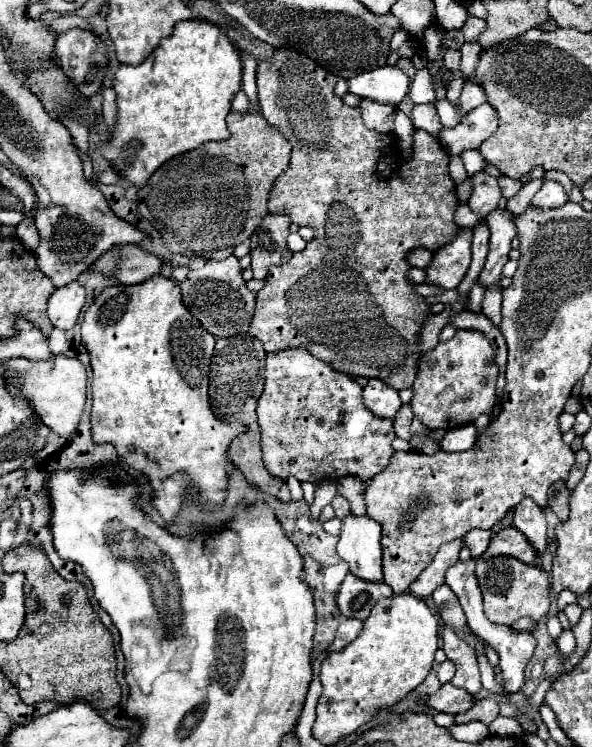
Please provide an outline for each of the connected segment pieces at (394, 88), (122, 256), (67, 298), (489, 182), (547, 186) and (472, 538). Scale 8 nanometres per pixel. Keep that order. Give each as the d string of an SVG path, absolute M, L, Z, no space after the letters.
M383 66L349 80L349 92L381 104L389 104L393 108L397 108L397 104L405 98L407 90L409 78L395 66Z
M123 244L99 256L91 270L121 284L137 284L159 274L159 258L135 244Z
M79 282L65 284L53 290L47 302L47 316L59 330L71 330L85 304L85 290Z
M477 172L471 178L473 190L471 190L471 198L467 202L467 206L479 216L487 216L501 200L501 188L497 184L497 178L485 174L485 172Z
M545 182L541 186L541 190L533 196L531 200L531 206L533 208L559 208L567 202L567 192L565 188L559 184L559 182Z
M469 530L463 538L465 546L469 548L471 556L477 560L489 546L489 540L491 540L491 532L489 530Z

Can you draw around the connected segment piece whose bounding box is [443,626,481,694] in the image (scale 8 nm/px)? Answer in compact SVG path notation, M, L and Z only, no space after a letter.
M449 626L443 628L443 650L445 650L447 658L451 662L455 662L455 666L457 666L453 684L457 688L467 690L469 694L477 694L481 690L481 678L479 678L475 650L467 642L459 640Z

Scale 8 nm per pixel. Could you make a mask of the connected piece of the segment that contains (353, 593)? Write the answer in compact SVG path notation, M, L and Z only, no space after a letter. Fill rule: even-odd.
M347 574L339 588L337 604L347 618L365 620L377 604L377 600L391 594L393 590L385 582L367 582L359 580L355 574Z

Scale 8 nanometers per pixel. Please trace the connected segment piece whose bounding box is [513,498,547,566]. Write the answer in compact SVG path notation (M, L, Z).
M523 498L515 508L513 508L513 526L531 540L535 550L539 552L537 564L541 566L541 554L545 552L547 546L547 522L543 508L537 506L531 498Z

